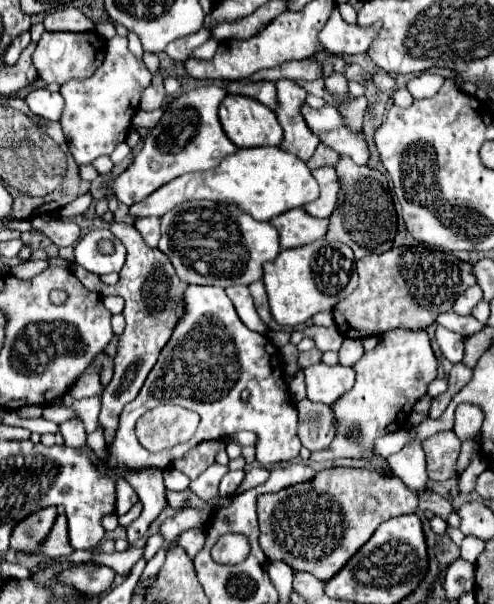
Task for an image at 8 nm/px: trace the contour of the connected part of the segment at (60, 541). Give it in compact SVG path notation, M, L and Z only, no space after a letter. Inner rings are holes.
M63 506L59 508L59 516L53 524L53 530L49 534L49 538L45 540L45 544L41 546L41 552L49 558L57 558L57 556L69 556L75 550L71 550L69 544L69 530L67 530L67 516L63 514Z

